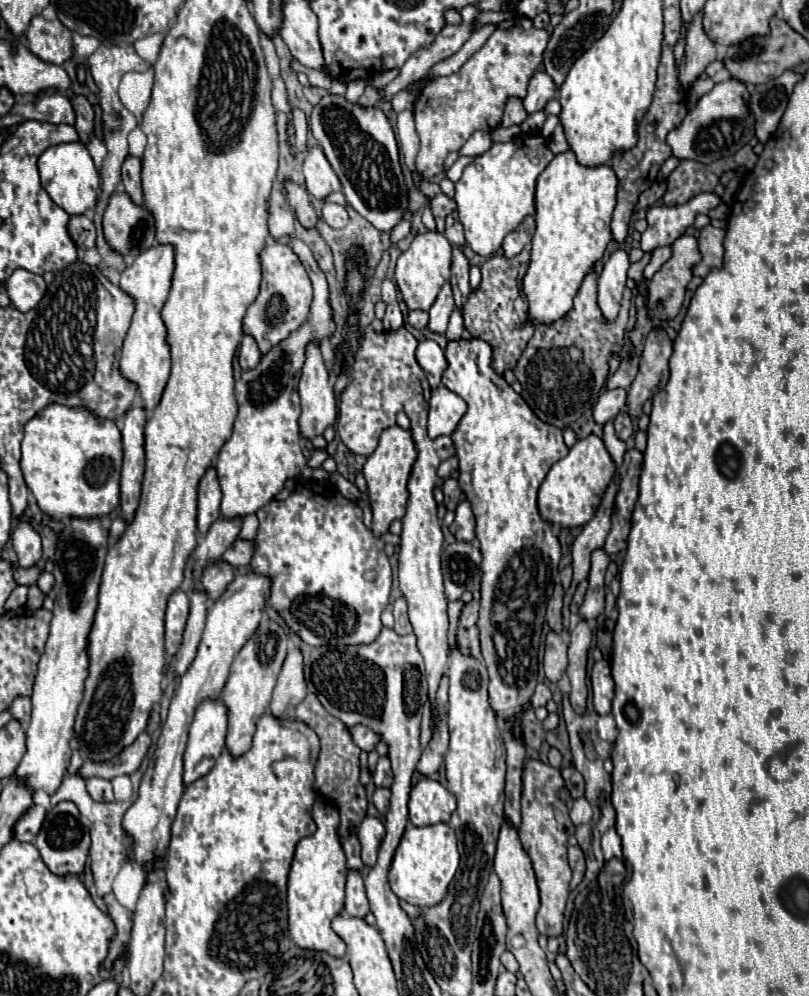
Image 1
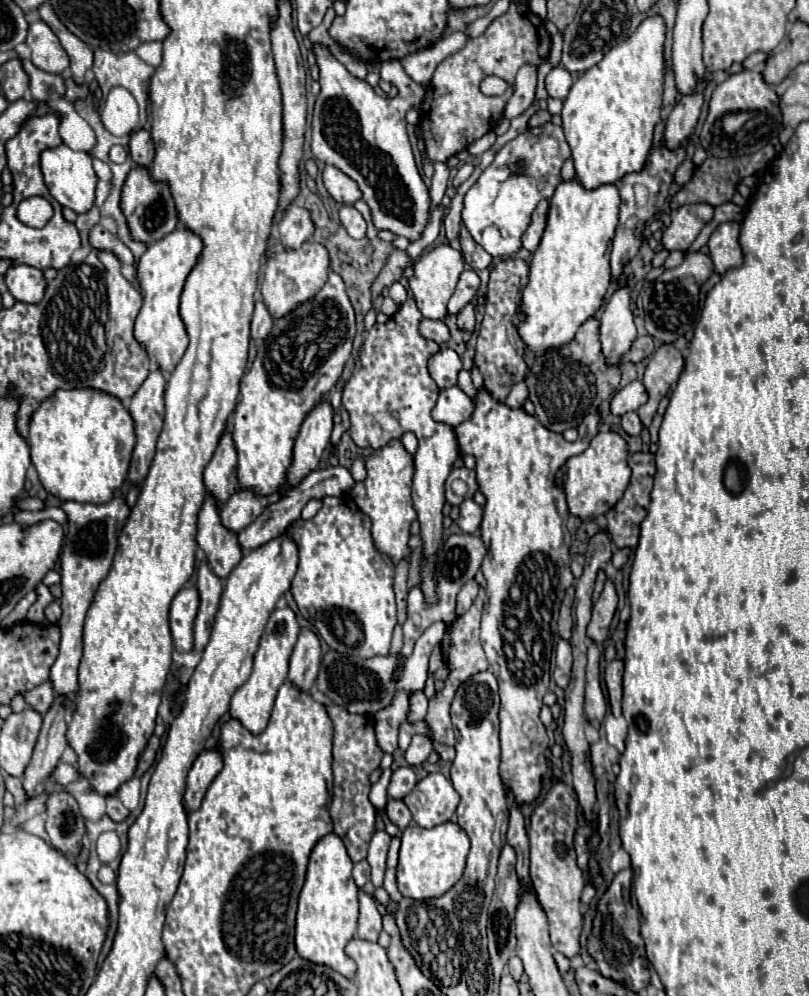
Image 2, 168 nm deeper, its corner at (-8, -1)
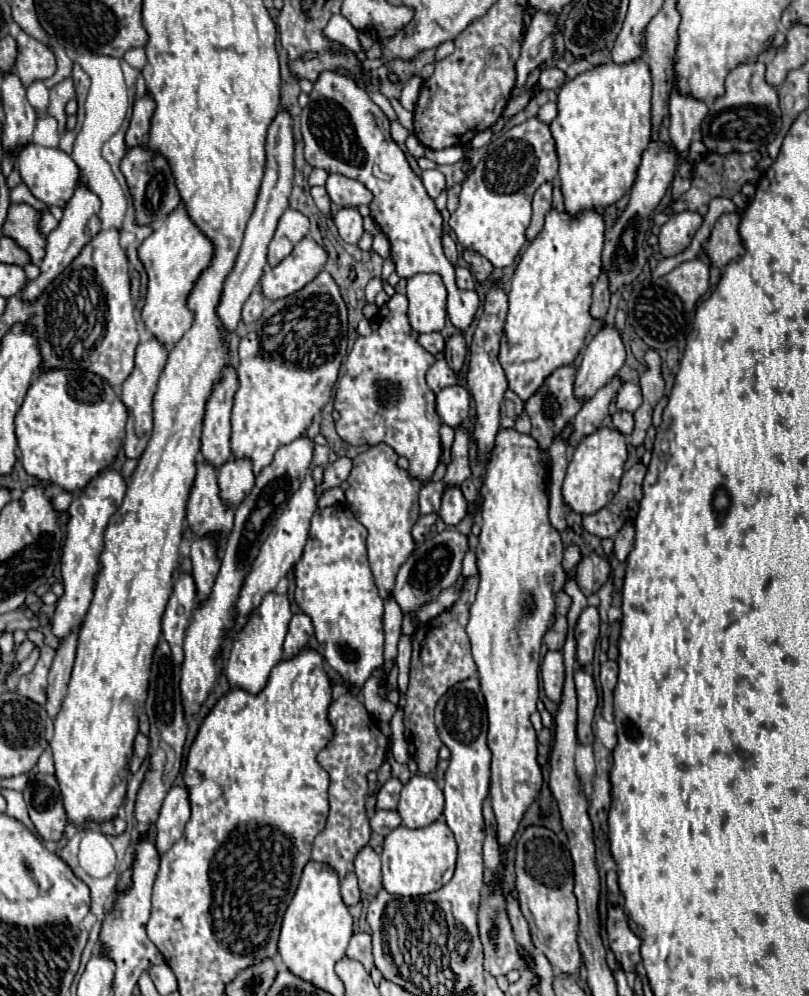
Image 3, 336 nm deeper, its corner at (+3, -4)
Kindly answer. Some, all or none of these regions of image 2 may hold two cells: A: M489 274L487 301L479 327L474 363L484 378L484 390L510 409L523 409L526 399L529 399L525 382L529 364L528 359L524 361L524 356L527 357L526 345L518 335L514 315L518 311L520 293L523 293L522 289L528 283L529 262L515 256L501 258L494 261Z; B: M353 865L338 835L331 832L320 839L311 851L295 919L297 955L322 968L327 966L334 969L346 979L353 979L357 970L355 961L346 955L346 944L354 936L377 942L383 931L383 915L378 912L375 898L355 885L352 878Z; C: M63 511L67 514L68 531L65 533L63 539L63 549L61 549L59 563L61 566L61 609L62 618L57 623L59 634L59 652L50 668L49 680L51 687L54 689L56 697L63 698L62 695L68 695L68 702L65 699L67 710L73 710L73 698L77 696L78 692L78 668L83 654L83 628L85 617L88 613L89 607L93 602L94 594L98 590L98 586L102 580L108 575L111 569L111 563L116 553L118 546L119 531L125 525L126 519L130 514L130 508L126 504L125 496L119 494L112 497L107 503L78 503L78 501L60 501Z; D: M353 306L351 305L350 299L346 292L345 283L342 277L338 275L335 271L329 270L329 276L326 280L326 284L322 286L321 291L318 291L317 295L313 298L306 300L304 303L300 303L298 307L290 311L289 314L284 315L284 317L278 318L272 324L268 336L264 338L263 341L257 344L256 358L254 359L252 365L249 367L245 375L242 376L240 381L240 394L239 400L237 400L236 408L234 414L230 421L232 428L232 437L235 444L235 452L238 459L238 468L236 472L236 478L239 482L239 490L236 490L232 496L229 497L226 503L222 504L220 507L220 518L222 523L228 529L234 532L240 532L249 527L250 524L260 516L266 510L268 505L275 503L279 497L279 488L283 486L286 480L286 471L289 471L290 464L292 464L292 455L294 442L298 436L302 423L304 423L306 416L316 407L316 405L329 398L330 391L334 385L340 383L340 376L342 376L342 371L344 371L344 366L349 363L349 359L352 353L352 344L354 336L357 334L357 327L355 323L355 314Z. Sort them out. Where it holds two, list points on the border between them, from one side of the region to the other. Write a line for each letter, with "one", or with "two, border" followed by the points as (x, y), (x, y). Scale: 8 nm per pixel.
A: two, border (524, 381), (517, 382), (509, 390), (504, 401), (505, 403)
B: two, border (359, 890), (358, 918), (356, 921), (357, 935)
C: one
D: two, border (240, 489), (249, 489), (260, 496), (271, 493), (277, 494)

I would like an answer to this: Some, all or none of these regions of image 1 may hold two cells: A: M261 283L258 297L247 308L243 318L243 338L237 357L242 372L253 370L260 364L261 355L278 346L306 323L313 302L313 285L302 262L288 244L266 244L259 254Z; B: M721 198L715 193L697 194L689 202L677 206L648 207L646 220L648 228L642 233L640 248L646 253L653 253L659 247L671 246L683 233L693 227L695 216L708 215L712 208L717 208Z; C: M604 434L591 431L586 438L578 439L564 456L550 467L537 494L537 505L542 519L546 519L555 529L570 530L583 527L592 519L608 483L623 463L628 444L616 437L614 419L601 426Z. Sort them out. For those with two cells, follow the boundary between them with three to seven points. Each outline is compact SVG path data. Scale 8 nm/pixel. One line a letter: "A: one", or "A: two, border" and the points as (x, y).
A: two, border (243, 335), (247, 334), (255, 342), (261, 354)
B: one
C: two, border (600, 434), (600, 439), (617, 469)

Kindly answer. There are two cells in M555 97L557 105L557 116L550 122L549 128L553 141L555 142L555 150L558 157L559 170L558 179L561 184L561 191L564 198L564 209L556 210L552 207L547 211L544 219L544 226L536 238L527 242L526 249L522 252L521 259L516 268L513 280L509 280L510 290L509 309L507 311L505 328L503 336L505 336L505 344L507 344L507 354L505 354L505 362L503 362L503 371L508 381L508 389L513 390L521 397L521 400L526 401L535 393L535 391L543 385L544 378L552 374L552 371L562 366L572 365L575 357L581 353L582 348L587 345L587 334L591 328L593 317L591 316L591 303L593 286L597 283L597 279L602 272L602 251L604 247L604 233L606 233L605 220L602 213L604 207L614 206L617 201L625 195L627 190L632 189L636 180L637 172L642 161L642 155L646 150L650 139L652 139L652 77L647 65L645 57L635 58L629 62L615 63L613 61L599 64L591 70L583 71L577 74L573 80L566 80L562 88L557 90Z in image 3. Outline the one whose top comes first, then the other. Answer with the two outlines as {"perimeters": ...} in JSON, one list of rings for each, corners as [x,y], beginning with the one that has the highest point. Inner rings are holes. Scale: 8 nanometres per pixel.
{"perimeters":[[[[645,57],[629,62],[613,61],[599,64],[591,70],[577,74],[573,80],[566,80],[555,97],[557,116],[549,128],[558,157],[558,179],[564,198],[564,210],[578,214],[586,208],[614,206],[632,189],[642,161],[642,155],[652,139],[652,77]]],[[[552,207],[547,211],[547,215],[544,219],[544,226],[541,232],[537,234],[536,238],[530,242],[527,242],[526,249],[522,252],[521,259],[516,268],[515,276],[513,280],[509,280],[510,290],[509,295],[509,309],[507,311],[505,328],[503,336],[505,336],[505,344],[507,344],[507,354],[505,354],[505,362],[503,362],[503,371],[505,371],[505,376],[508,381],[508,389],[513,390],[516,394],[521,397],[521,400],[526,401],[535,393],[535,391],[543,385],[544,378],[547,375],[552,374],[552,371],[560,368],[562,366],[572,365],[574,363],[575,357],[581,353],[582,348],[587,345],[587,334],[589,328],[591,328],[593,317],[591,316],[591,303],[592,303],[592,291],[593,286],[597,283],[597,279],[602,272],[602,251],[604,247],[604,233],[606,233],[605,220],[603,218],[602,210],[597,208],[586,208],[586,210],[581,210],[578,214],[568,214],[564,209],[556,210]]]]}

